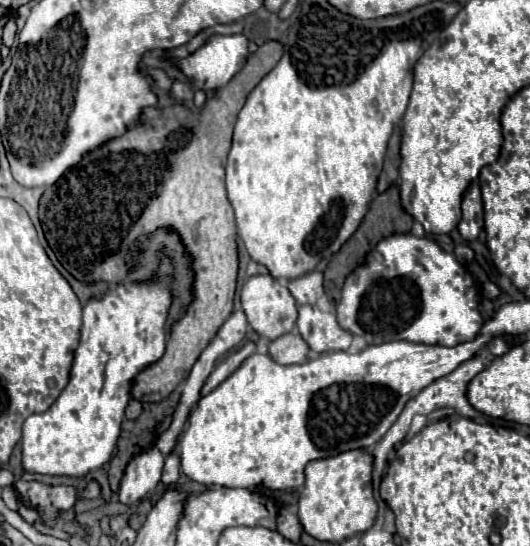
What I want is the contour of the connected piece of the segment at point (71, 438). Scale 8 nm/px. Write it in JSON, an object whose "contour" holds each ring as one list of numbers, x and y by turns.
{"contour":[[168,260,162,262,158,270,158,280,152,284,118,284,102,300,90,300,84,306,84,324,80,332,80,344,74,352,74,362,70,368,70,380,58,400,42,414,32,414,24,422,22,436,22,468,30,474,46,476,86,476,88,472,100,468,110,460,116,440,120,436,120,424,124,420,124,408,130,400,132,378,156,362,164,354,166,346,166,312,170,306,168,292]]}

